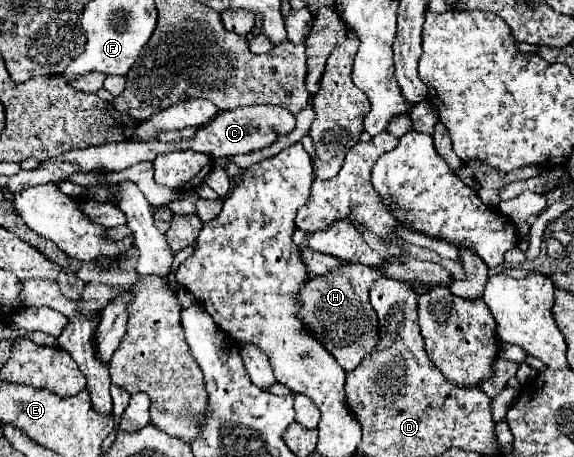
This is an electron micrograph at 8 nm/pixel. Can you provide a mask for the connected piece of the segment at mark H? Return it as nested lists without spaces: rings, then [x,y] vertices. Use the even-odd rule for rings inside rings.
[[[384,260],[382,264],[378,266],[364,266],[362,262],[344,262],[340,264],[336,270],[332,270],[332,274],[326,274],[326,276],[314,276],[310,278],[302,288],[300,288],[300,294],[296,294],[296,300],[300,302],[300,310],[298,310],[298,318],[302,322],[306,322],[306,330],[310,330],[310,334],[314,338],[320,338],[320,344],[326,346],[326,350],[336,358],[336,362],[346,370],[350,372],[352,366],[358,366],[360,360],[364,356],[368,356],[376,342],[378,342],[378,318],[376,318],[376,312],[374,308],[370,306],[370,300],[368,300],[368,290],[370,286],[384,276],[384,266],[386,266],[388,260]]]

